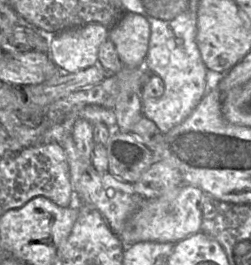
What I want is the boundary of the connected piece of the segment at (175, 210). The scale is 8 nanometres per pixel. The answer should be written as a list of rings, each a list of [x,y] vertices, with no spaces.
[[[183,184],[172,193],[156,199],[145,199],[141,206],[126,221],[117,235],[127,248],[138,242],[173,243],[183,240],[201,230],[202,213],[200,201],[203,191],[195,186]]]

